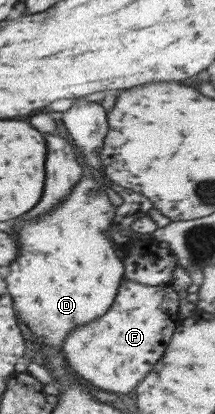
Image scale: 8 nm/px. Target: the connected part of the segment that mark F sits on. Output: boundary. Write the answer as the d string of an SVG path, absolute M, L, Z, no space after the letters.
M122 278L109 310L73 328L63 340L62 358L76 378L85 380L95 389L129 394L147 376L151 366L162 360L163 350L179 324L179 299L171 286L144 286Z

